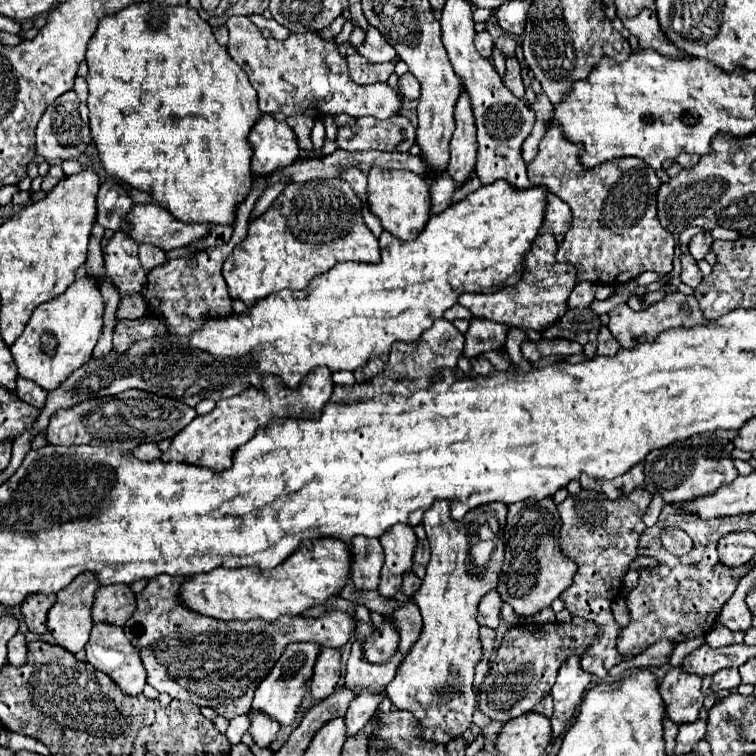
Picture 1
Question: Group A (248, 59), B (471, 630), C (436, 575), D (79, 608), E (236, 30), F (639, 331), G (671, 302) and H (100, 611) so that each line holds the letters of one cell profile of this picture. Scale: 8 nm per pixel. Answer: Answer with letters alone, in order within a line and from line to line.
A E
B C
D
F G
H

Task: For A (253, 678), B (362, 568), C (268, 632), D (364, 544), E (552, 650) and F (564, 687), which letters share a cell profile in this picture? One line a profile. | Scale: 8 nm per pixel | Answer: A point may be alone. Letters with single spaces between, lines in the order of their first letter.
A C
B D
E
F

